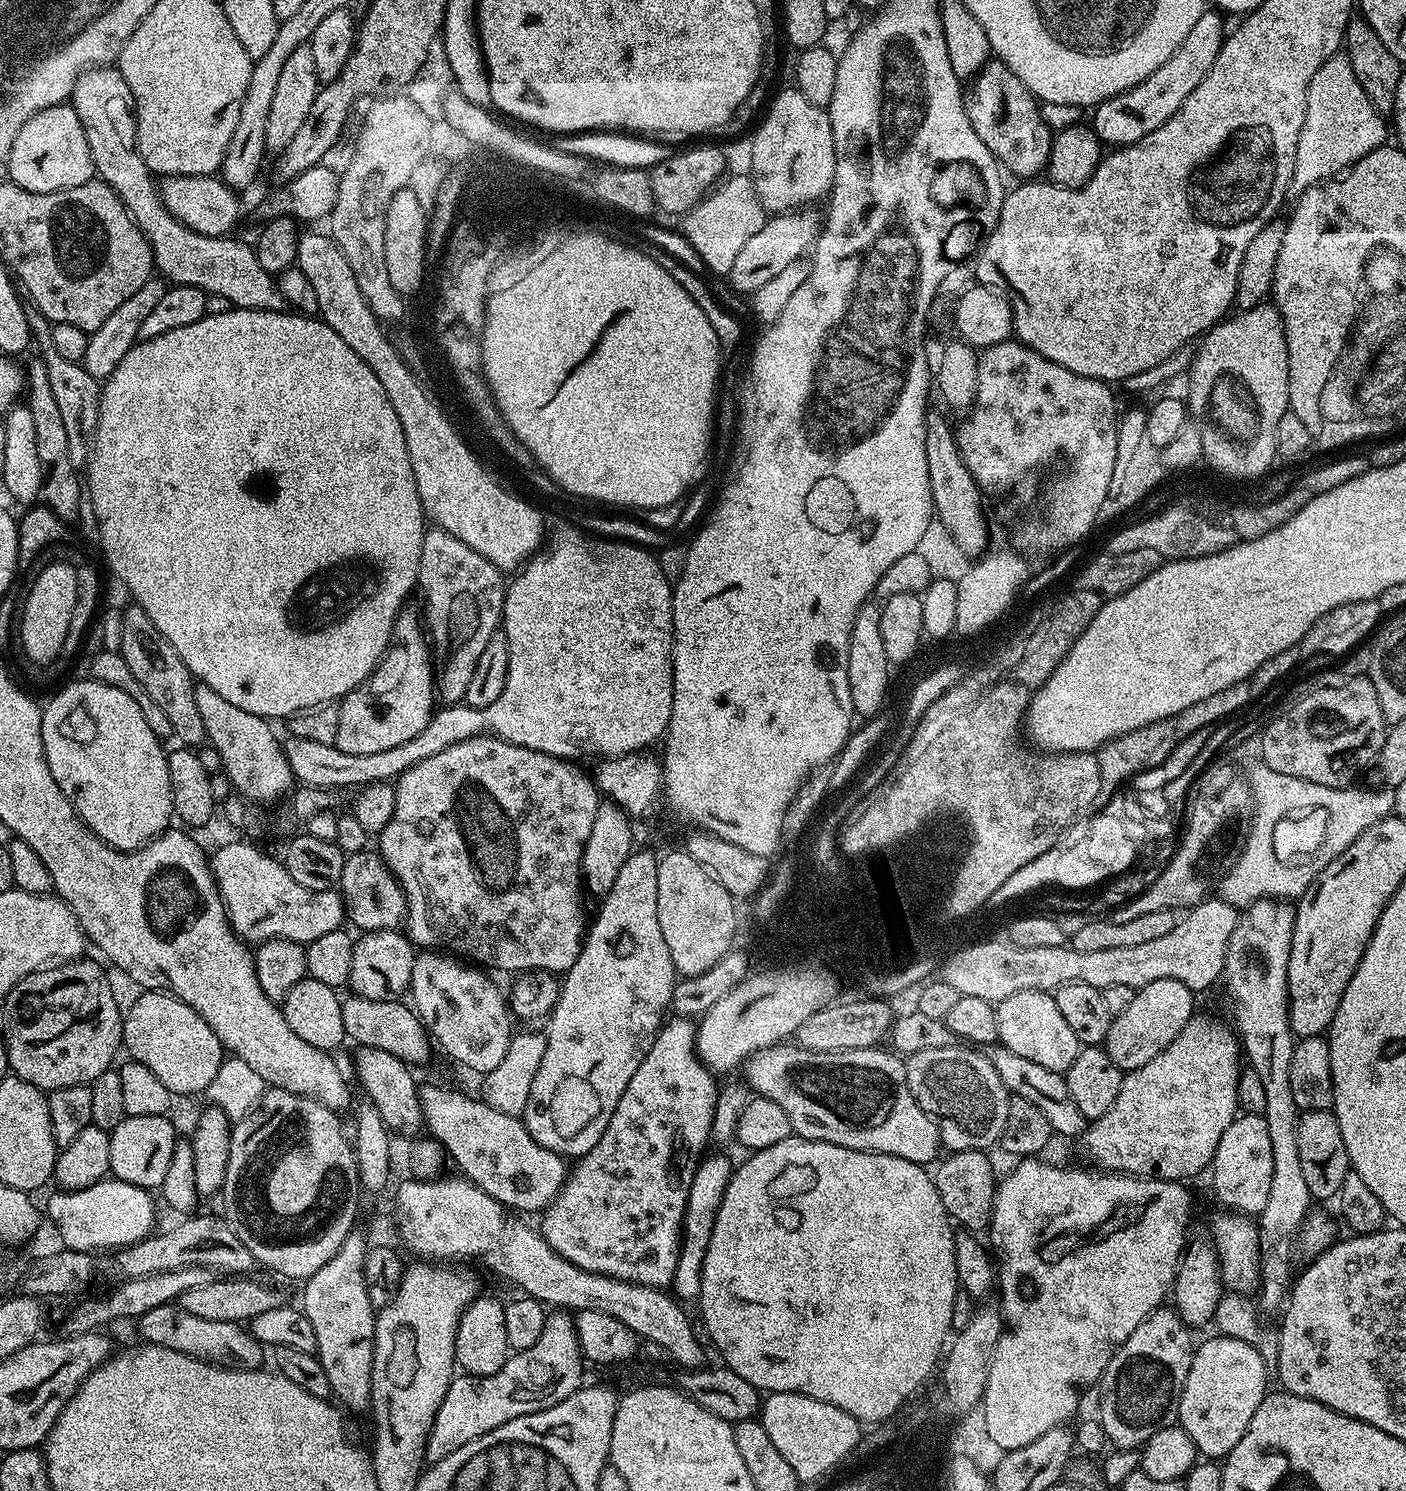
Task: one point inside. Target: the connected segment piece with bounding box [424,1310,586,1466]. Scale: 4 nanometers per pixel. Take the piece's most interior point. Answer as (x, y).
(532, 1380)

